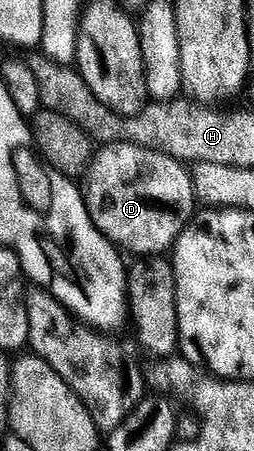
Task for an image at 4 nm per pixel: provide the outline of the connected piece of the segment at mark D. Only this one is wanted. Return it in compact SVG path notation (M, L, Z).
M106 144L98 147L83 177L85 210L89 219L118 249L126 253L134 252L134 257L144 258L168 253L195 215L193 177L187 168L185 172L185 168L182 161L173 160L167 154L159 154L143 146Z

